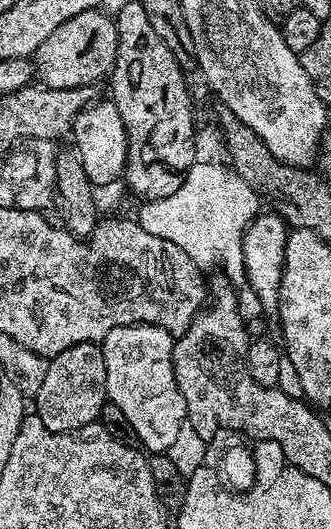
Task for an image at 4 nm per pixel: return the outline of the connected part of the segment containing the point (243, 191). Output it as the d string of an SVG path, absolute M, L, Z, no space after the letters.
M196 160L187 170L181 188L173 196L153 198L142 203L137 220L145 232L177 244L189 260L201 268L223 266L222 273L232 283L244 281L242 240L247 226L260 213L259 195L226 165Z

